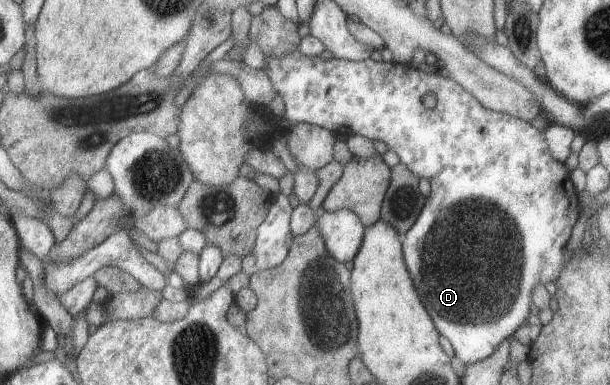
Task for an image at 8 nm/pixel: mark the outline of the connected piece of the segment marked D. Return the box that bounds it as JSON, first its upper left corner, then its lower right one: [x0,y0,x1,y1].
[266,50,582,365]

